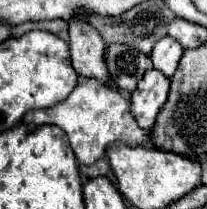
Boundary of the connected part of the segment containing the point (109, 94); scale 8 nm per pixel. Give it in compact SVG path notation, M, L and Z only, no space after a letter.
M90 78L86 82L80 82L64 102L46 110L28 112L28 116L24 116L24 122L34 126L42 126L42 124L60 126L68 134L76 160L84 166L90 166L98 162L102 156L106 156L106 148L110 148L116 142L124 142L128 146L140 146L148 142L148 132L144 132L136 124L130 106L132 106L130 98L124 98L118 88L110 84L102 84L96 78Z

